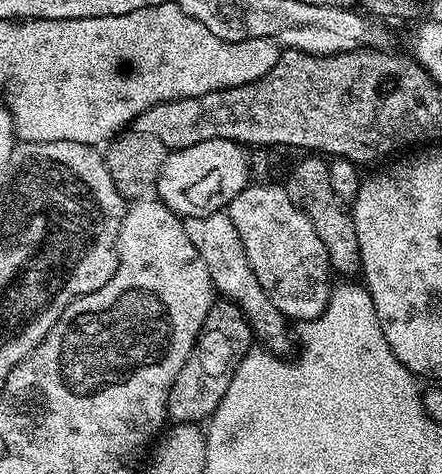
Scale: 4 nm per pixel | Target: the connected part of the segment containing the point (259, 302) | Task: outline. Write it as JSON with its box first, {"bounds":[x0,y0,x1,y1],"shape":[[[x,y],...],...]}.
{"bounds":[184,211,292,353],"shape":[[[217,211],[208,217],[192,217],[184,222],[184,233],[188,233],[188,241],[192,241],[192,245],[196,245],[196,253],[200,253],[200,257],[204,261],[204,265],[208,265],[208,277],[212,277],[214,282],[214,290],[221,298],[231,299],[236,306],[242,310],[244,317],[250,322],[251,332],[256,336],[259,344],[265,345],[269,350],[275,353],[286,353],[292,347],[292,331],[289,331],[288,320],[282,315],[280,309],[269,300],[268,293],[261,287],[260,281],[256,279],[253,273],[252,265],[249,264],[245,250],[242,248],[240,235],[236,231],[232,220],[226,211]]]}

